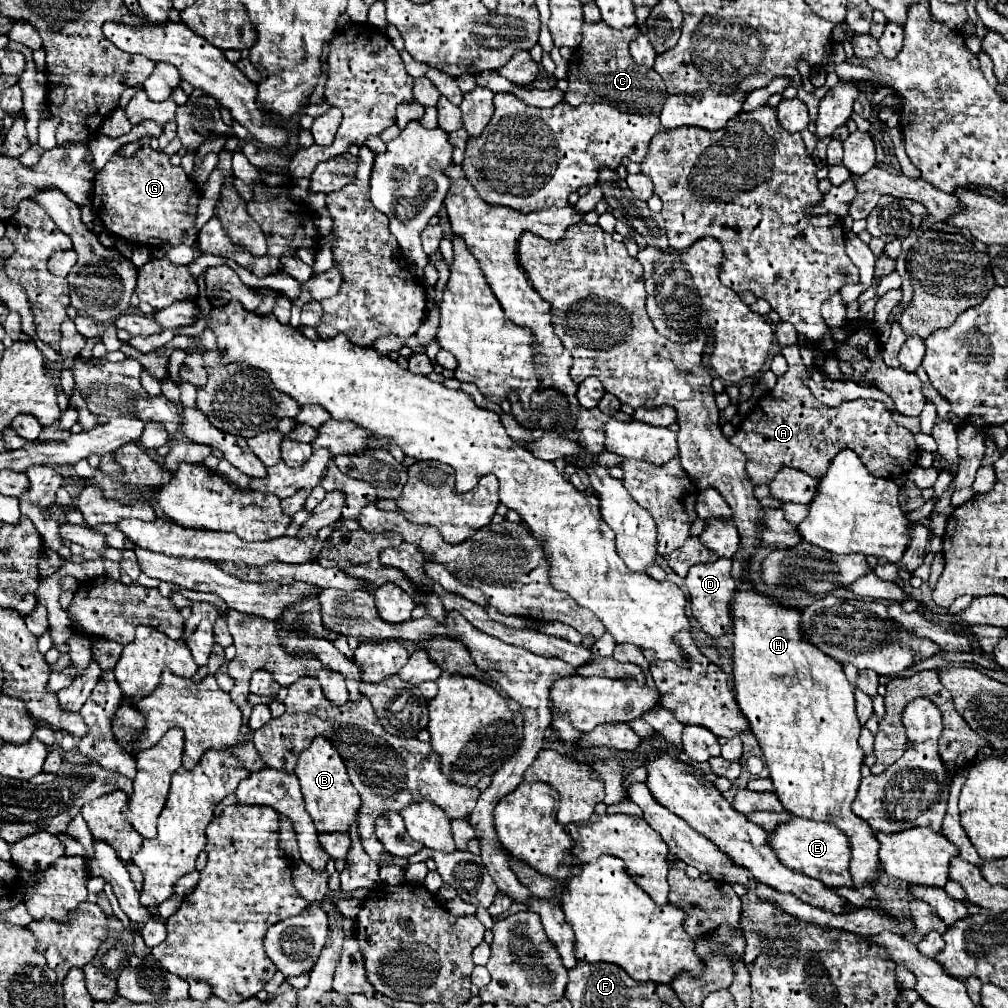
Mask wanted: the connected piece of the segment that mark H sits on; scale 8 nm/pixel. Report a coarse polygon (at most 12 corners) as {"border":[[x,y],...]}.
{"border":[[731,601],[737,705],[783,807],[841,829],[855,889],[861,725],[799,611]]}

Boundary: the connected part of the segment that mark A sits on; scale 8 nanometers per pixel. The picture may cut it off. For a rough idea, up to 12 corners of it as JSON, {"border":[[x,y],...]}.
{"border":[[765,393],[731,437],[755,485],[819,477],[853,449],[875,477],[917,465],[881,401]]}

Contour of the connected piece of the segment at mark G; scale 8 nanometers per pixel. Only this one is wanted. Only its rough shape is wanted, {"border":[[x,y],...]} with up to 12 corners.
{"border":[[149,137],[95,175],[93,211],[137,245],[191,245],[199,187]]}

